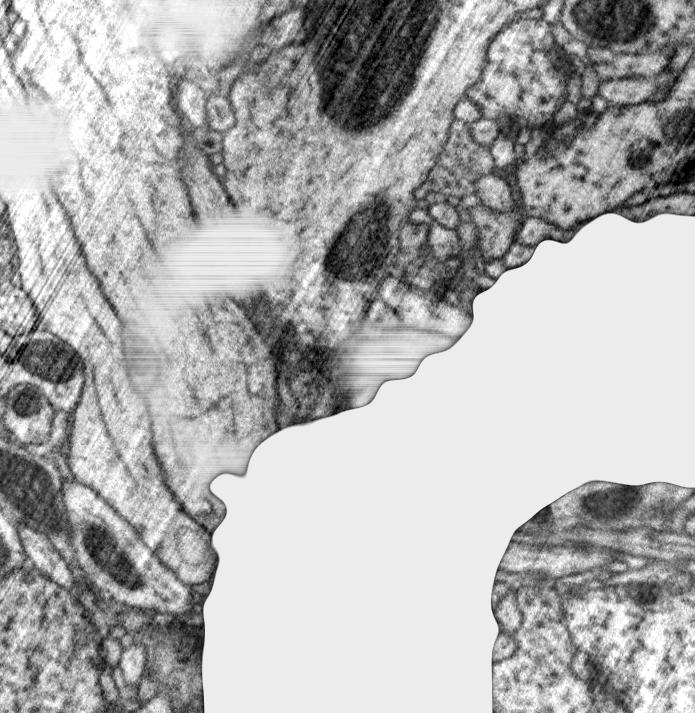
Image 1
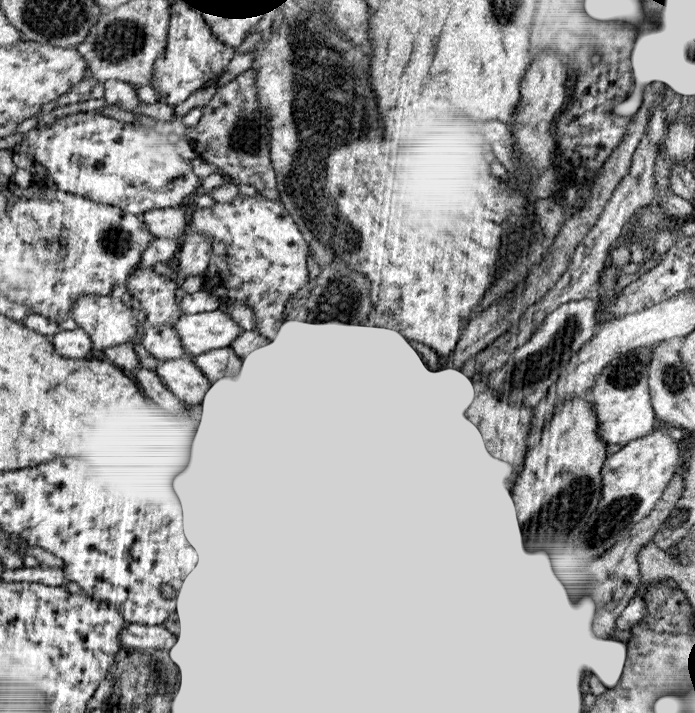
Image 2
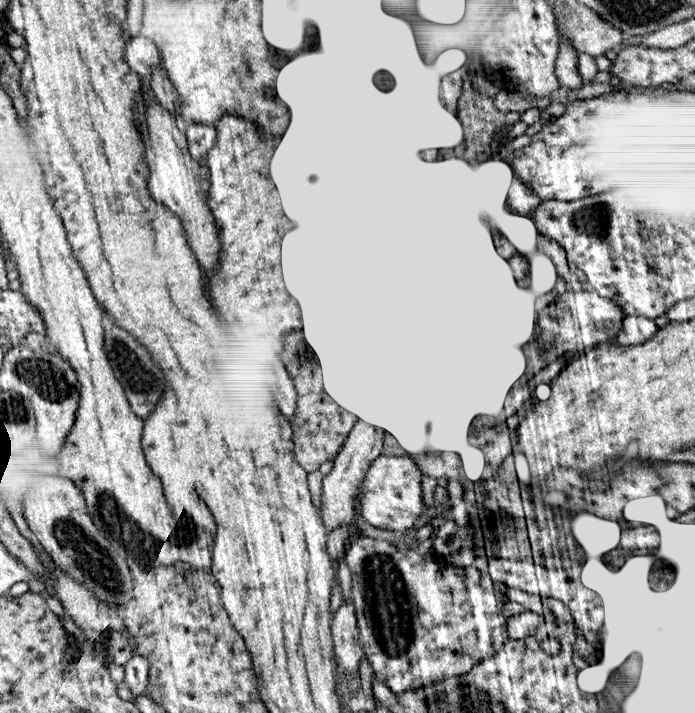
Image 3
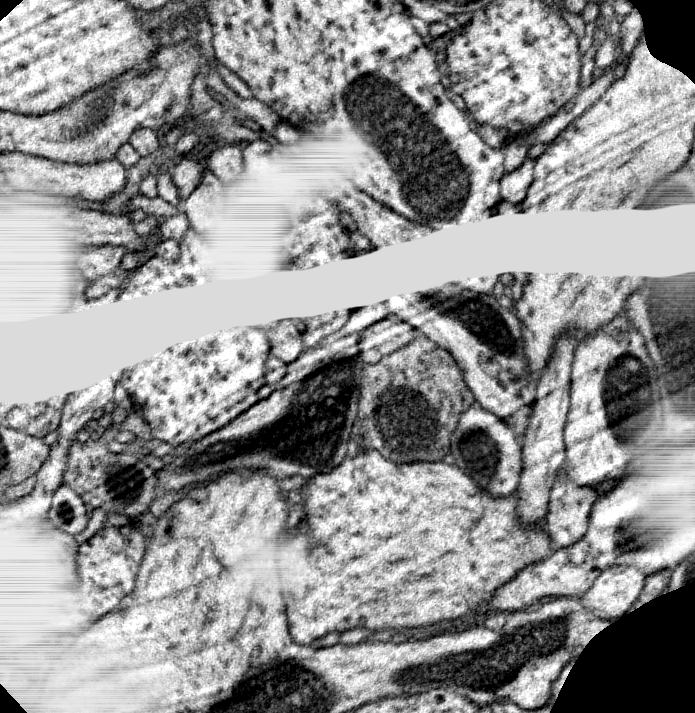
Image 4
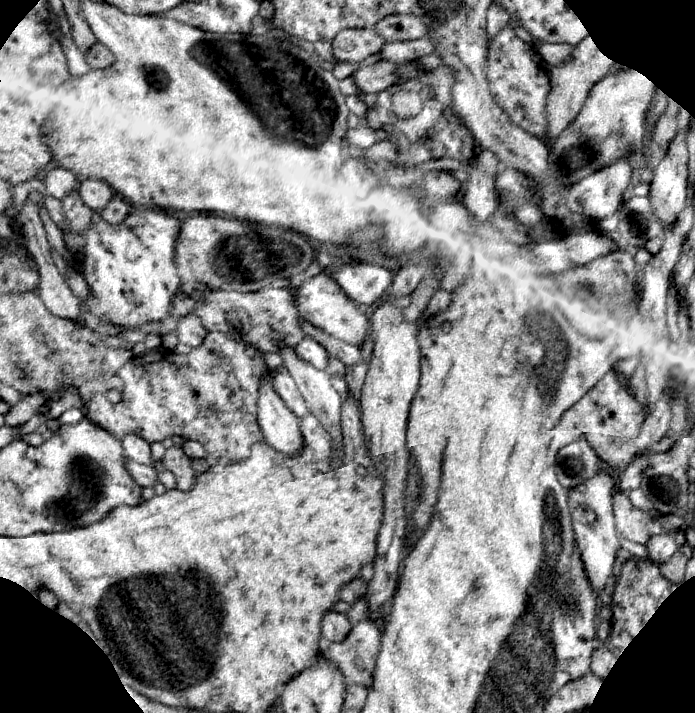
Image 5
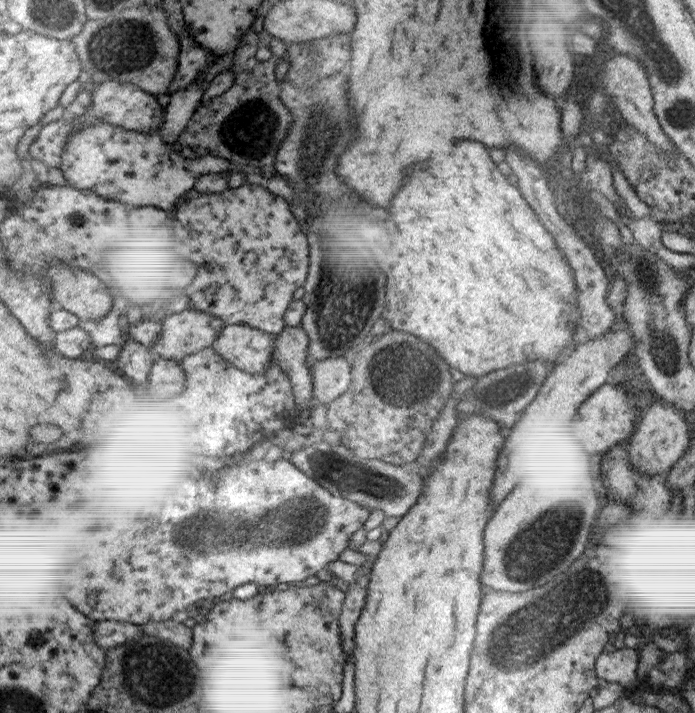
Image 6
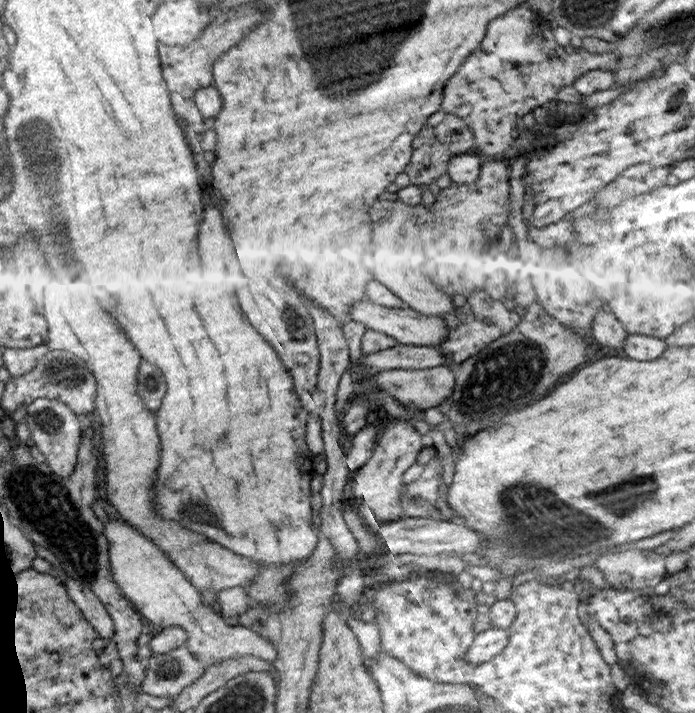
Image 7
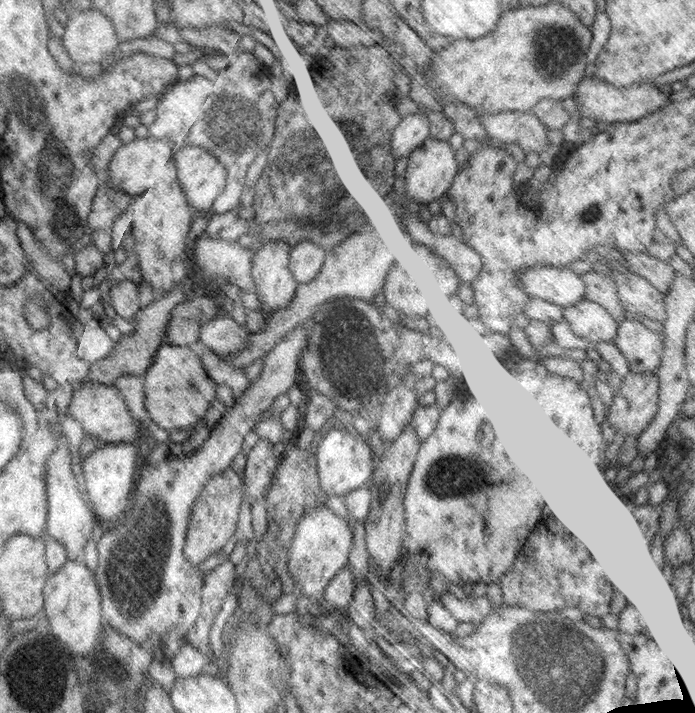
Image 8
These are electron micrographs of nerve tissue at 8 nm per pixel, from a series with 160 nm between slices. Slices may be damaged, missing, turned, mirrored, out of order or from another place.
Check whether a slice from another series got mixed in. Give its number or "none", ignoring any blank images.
8

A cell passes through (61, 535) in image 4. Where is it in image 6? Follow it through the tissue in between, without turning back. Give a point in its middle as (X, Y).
(304, 18)

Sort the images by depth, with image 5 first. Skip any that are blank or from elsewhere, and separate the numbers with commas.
5, 7, 1, 3, 2, 6, 4

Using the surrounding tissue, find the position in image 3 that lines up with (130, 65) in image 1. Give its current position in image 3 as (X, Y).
(121, 82)

